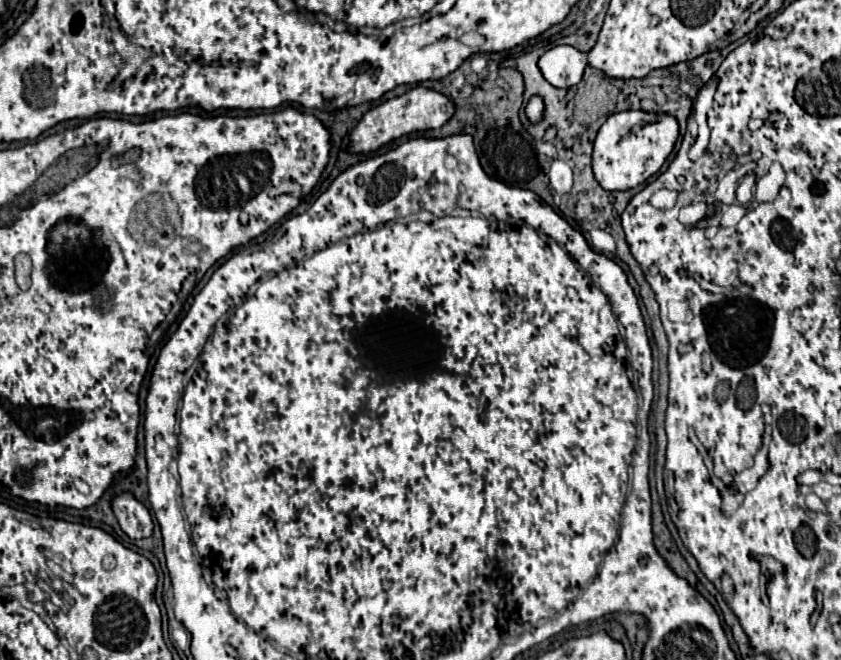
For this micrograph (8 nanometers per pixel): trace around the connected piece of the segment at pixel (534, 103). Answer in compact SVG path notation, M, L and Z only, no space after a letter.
M540 95L530 97L528 105L526 105L526 117L530 119L530 123L538 123L544 117L544 99Z

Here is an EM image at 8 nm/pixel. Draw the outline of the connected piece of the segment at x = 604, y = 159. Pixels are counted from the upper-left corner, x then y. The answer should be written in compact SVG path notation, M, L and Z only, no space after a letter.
M646 111L614 113L604 121L594 141L592 153L594 177L606 191L626 191L638 187L664 165L664 161L674 149L676 139L678 123L672 115Z

